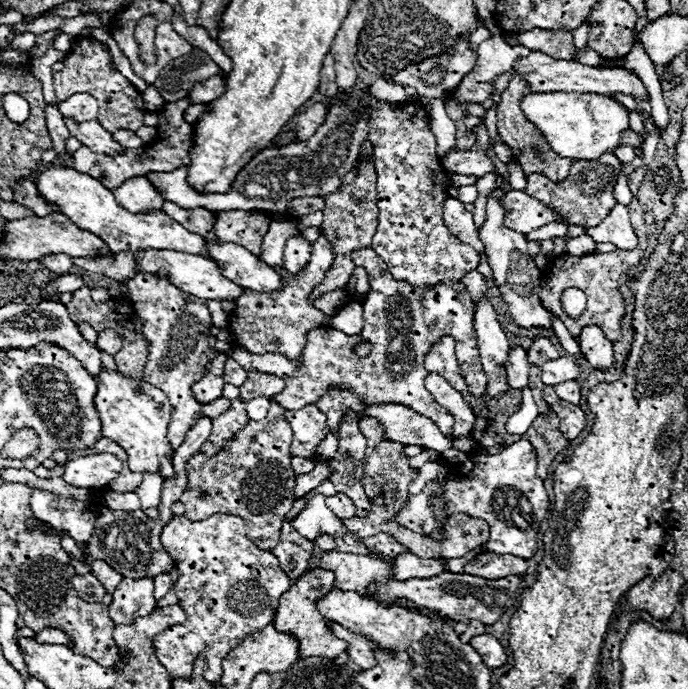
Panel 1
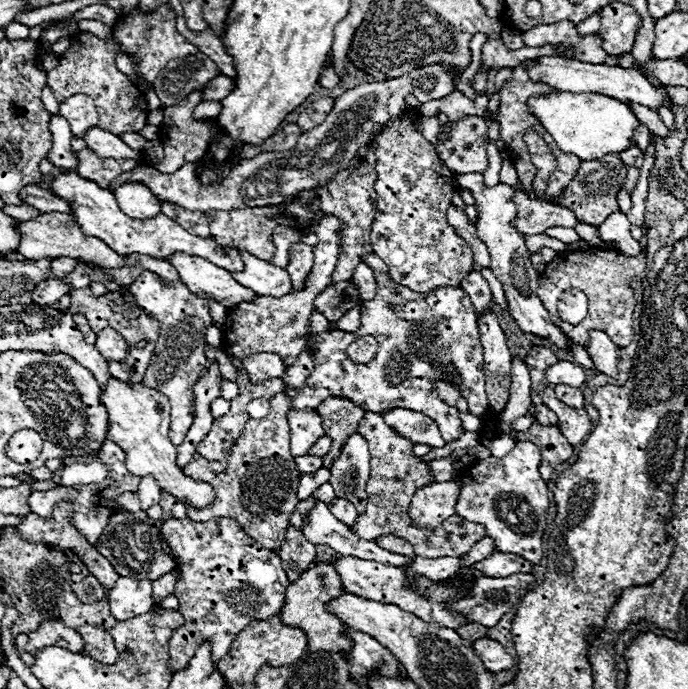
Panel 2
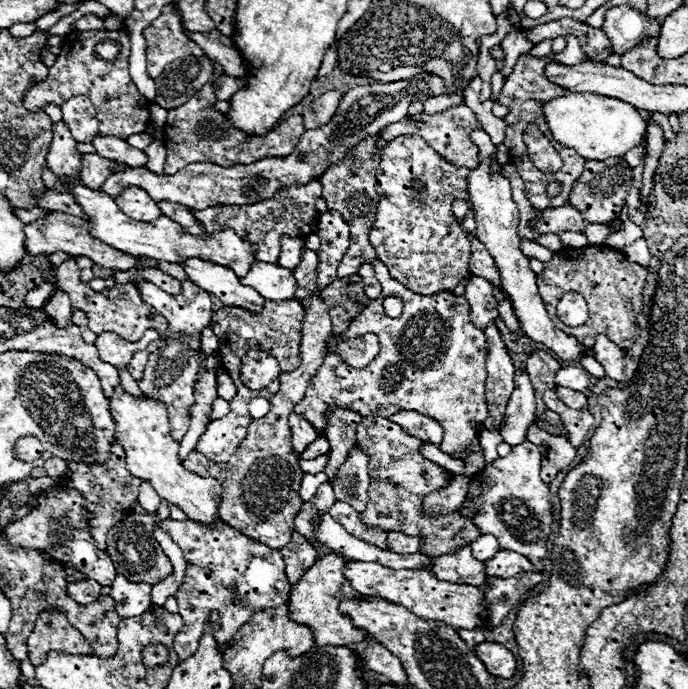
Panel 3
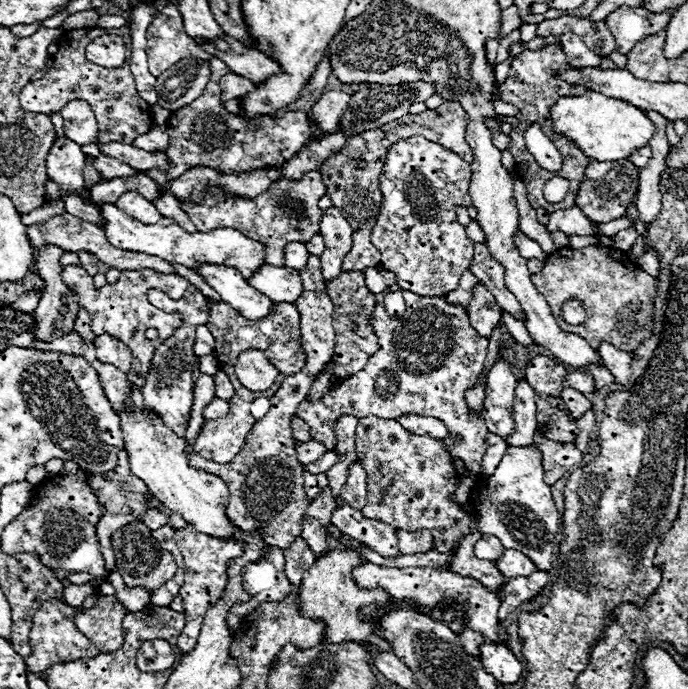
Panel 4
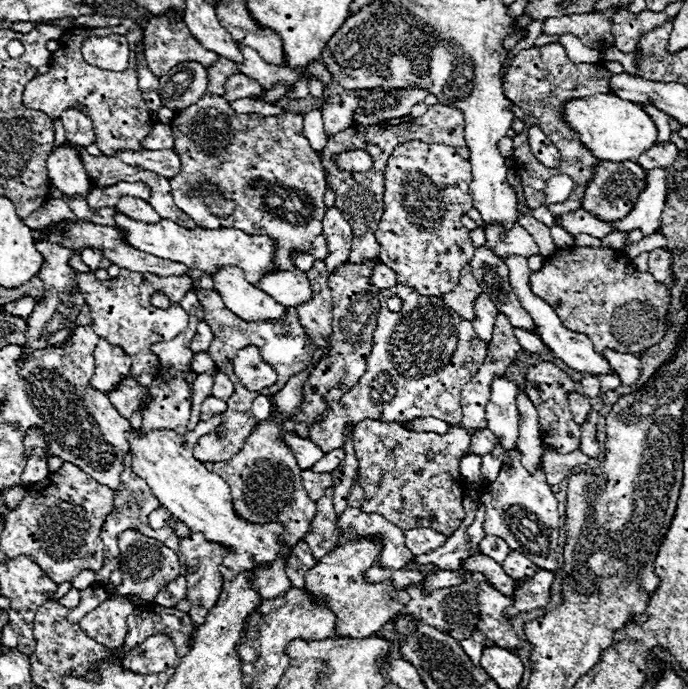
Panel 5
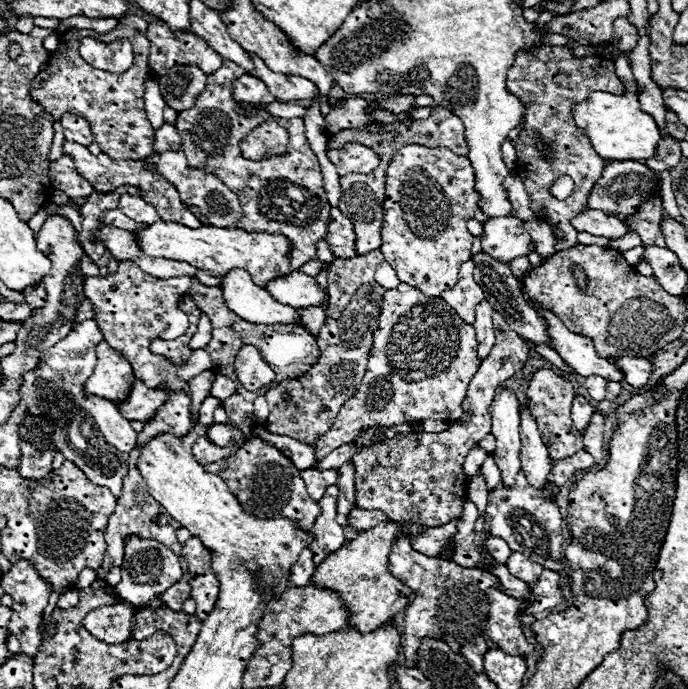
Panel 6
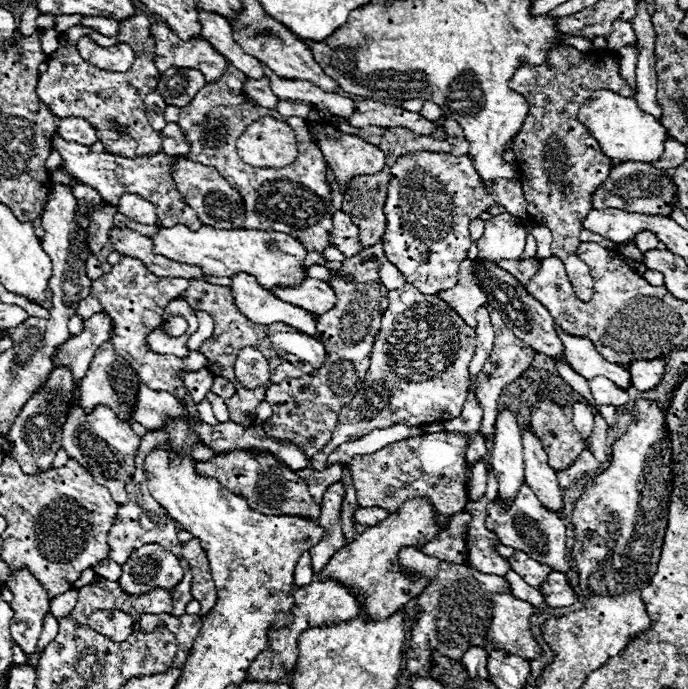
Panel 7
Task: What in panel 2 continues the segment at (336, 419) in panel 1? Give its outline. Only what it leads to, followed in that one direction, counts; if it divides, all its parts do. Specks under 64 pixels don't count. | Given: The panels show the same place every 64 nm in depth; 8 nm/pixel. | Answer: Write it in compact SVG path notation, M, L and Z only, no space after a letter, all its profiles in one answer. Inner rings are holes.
M328 398L320 404L320 416L324 420L326 436L332 438L332 448L324 456L324 468L330 470L336 456L340 456L340 448L344 448L344 440L348 440L352 432L356 432L364 410L354 406L346 398Z

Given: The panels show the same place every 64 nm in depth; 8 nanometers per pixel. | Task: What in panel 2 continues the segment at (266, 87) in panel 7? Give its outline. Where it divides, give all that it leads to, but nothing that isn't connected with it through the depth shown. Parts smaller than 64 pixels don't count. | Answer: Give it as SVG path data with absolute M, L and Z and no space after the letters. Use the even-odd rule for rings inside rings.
M216 76L204 86L204 100L222 100L234 90L236 82L228 76Z

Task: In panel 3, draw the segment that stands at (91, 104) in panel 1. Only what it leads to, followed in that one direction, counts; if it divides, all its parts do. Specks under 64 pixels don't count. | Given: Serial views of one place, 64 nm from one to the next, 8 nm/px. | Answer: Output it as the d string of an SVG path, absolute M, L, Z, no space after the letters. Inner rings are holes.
M74 96L60 108L72 138L76 142L92 142L92 136L98 134L98 120L92 102L86 96Z

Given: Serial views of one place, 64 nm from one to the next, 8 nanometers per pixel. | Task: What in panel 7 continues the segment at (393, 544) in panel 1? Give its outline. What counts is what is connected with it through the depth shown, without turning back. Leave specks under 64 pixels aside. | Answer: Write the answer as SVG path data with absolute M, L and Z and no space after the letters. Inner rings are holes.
M462 510L450 518L448 528L444 528L438 538L430 540L422 552L428 556L434 556L444 562L456 562L466 564L468 550L466 550L466 528L470 524L470 512Z

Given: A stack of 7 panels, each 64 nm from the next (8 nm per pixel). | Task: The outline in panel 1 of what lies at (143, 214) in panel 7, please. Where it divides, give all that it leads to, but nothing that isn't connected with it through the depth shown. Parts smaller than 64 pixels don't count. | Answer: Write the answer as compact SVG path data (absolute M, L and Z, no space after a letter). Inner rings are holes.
M144 176L128 178L112 192L116 196L116 202L122 208L128 208L128 212L154 212L160 210L164 204L164 198Z

